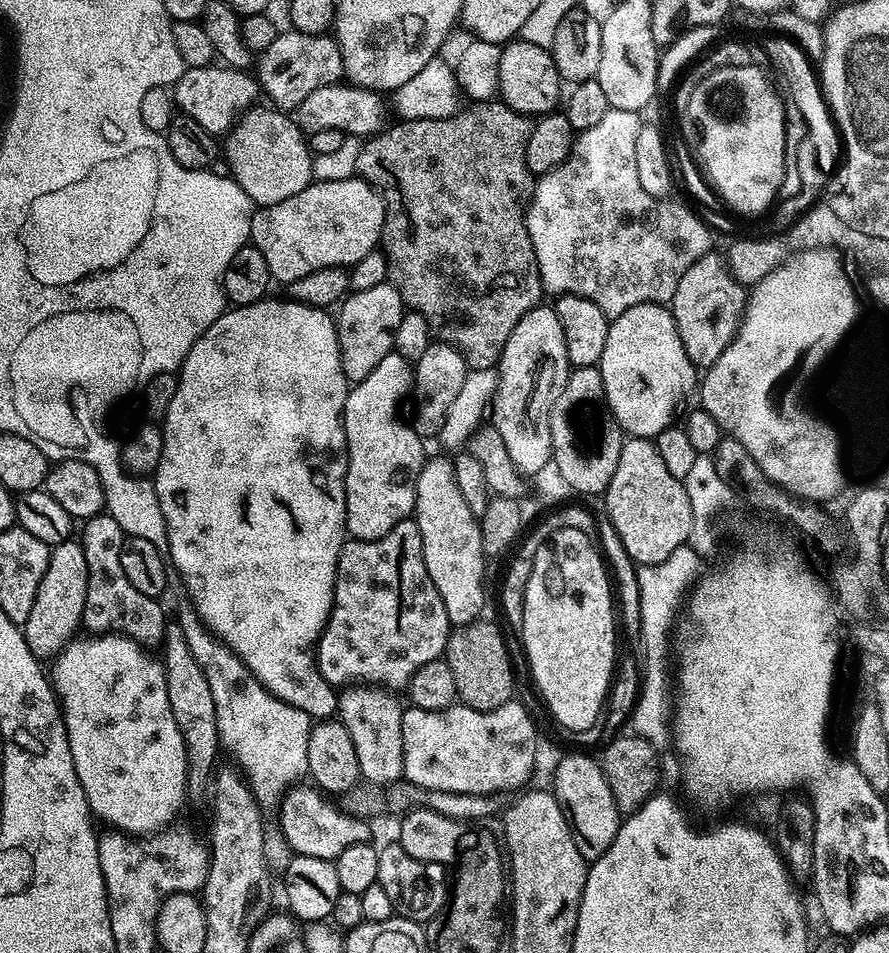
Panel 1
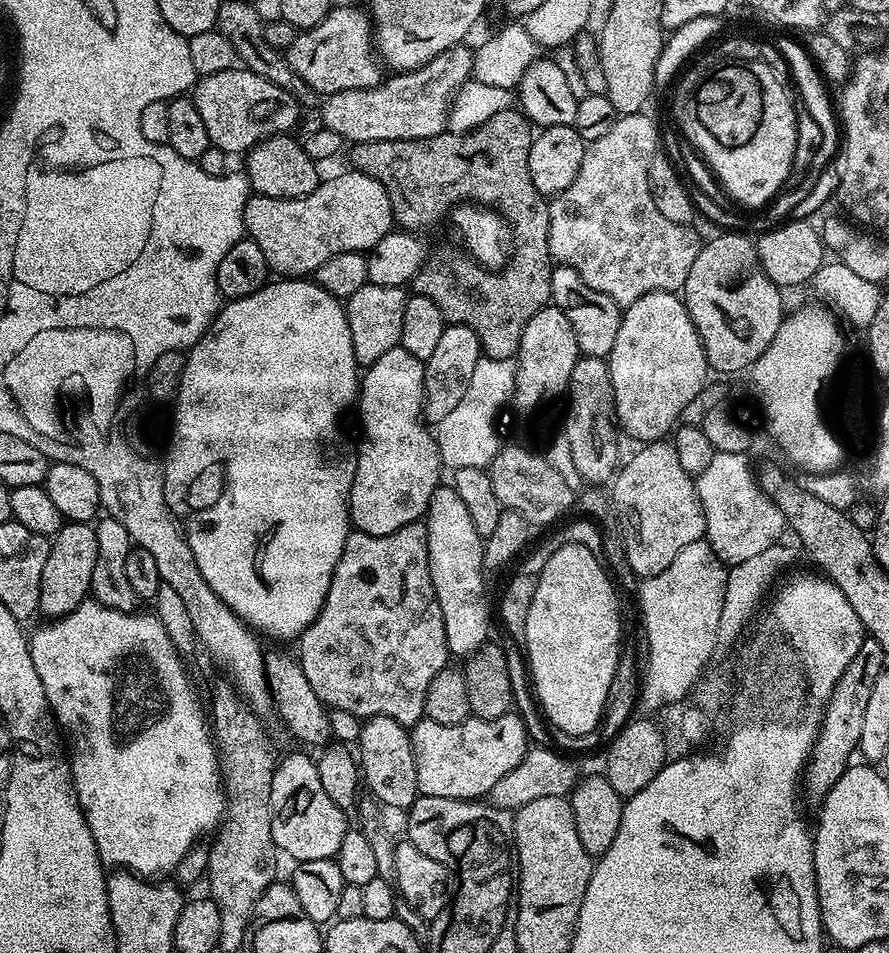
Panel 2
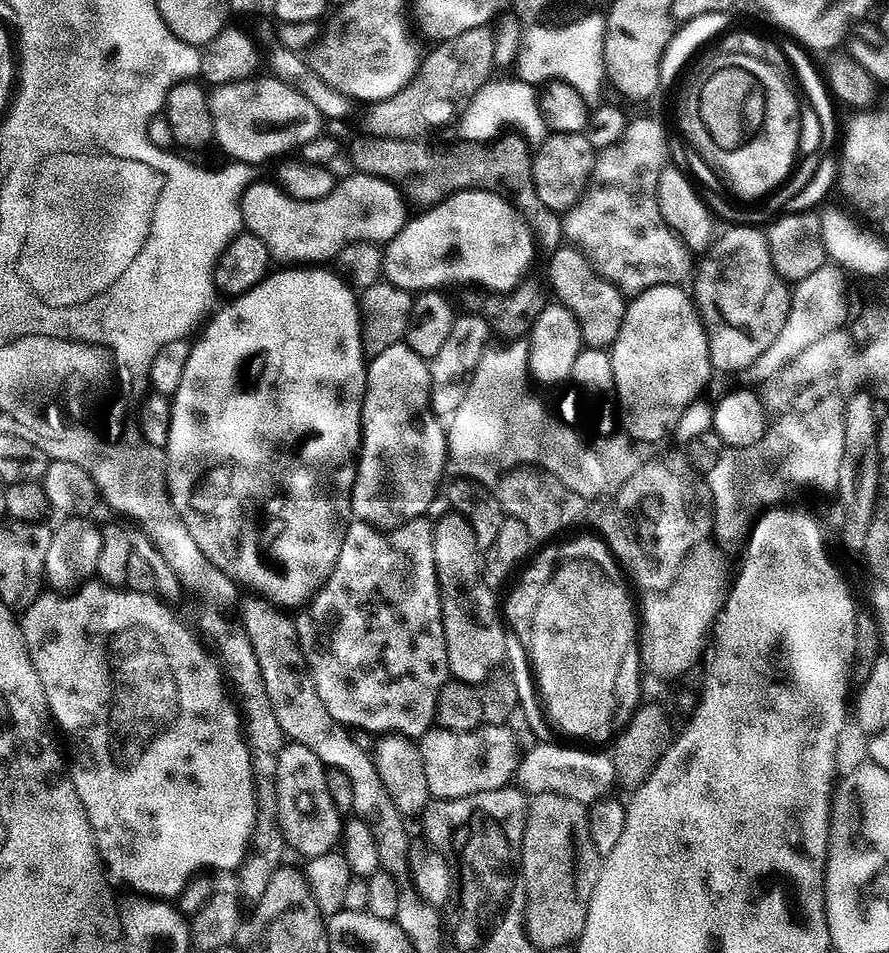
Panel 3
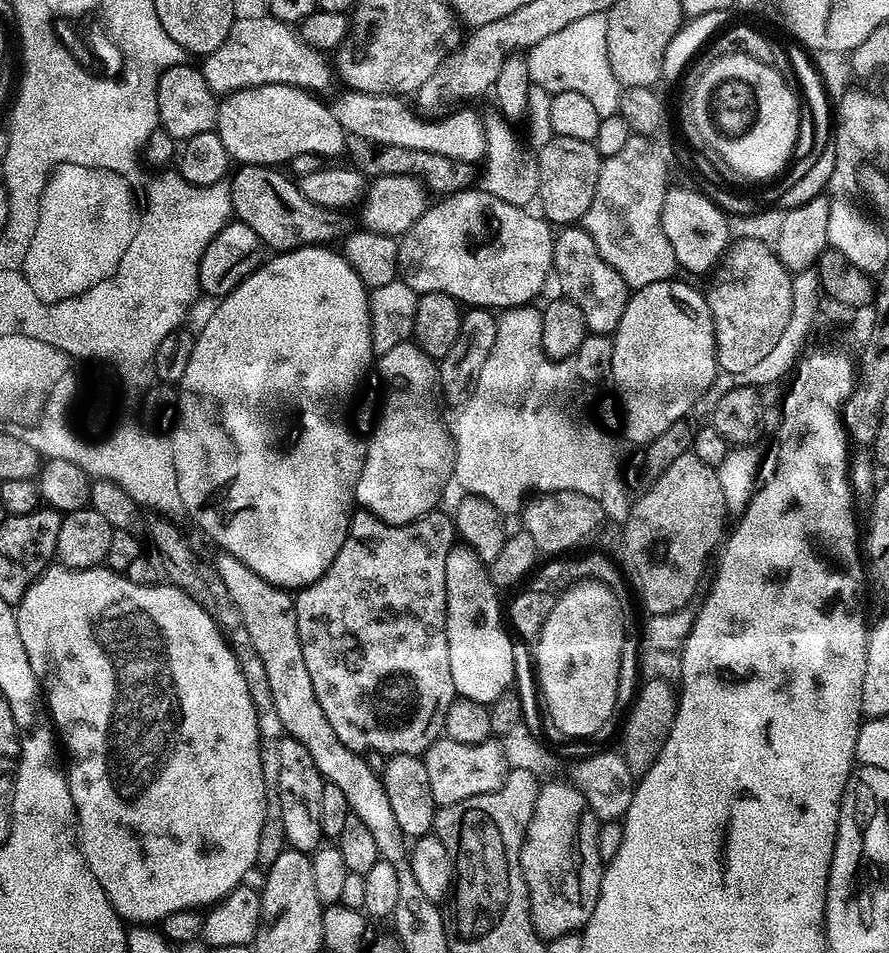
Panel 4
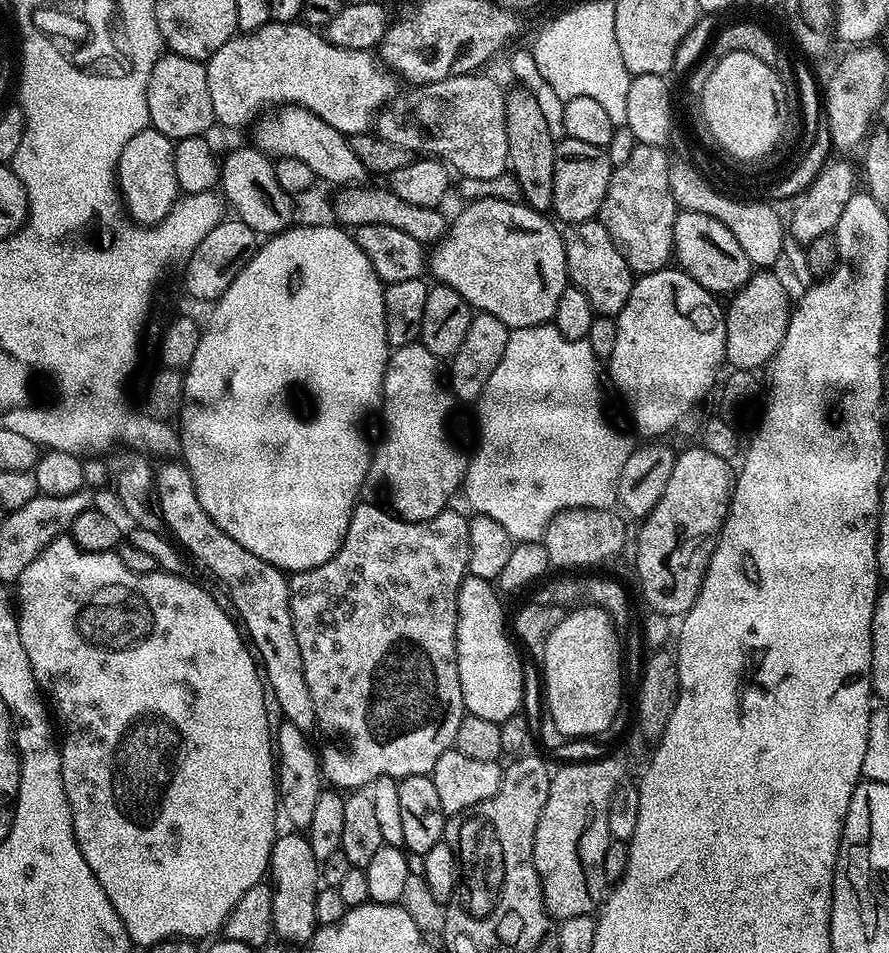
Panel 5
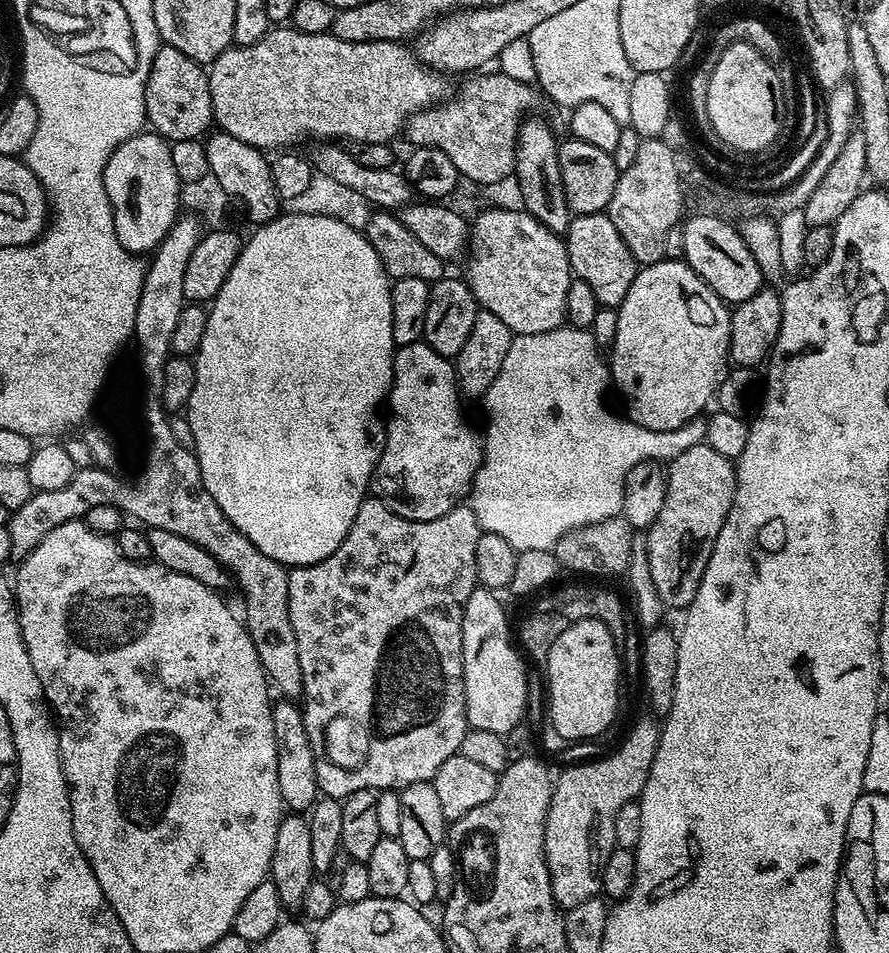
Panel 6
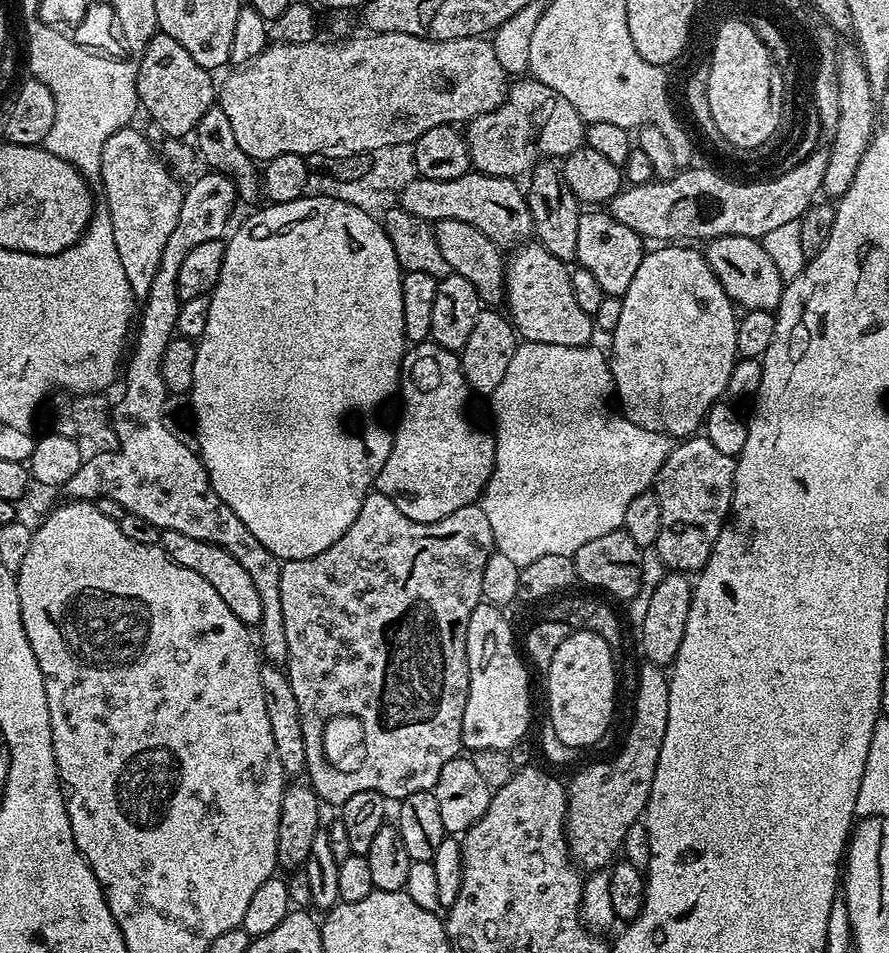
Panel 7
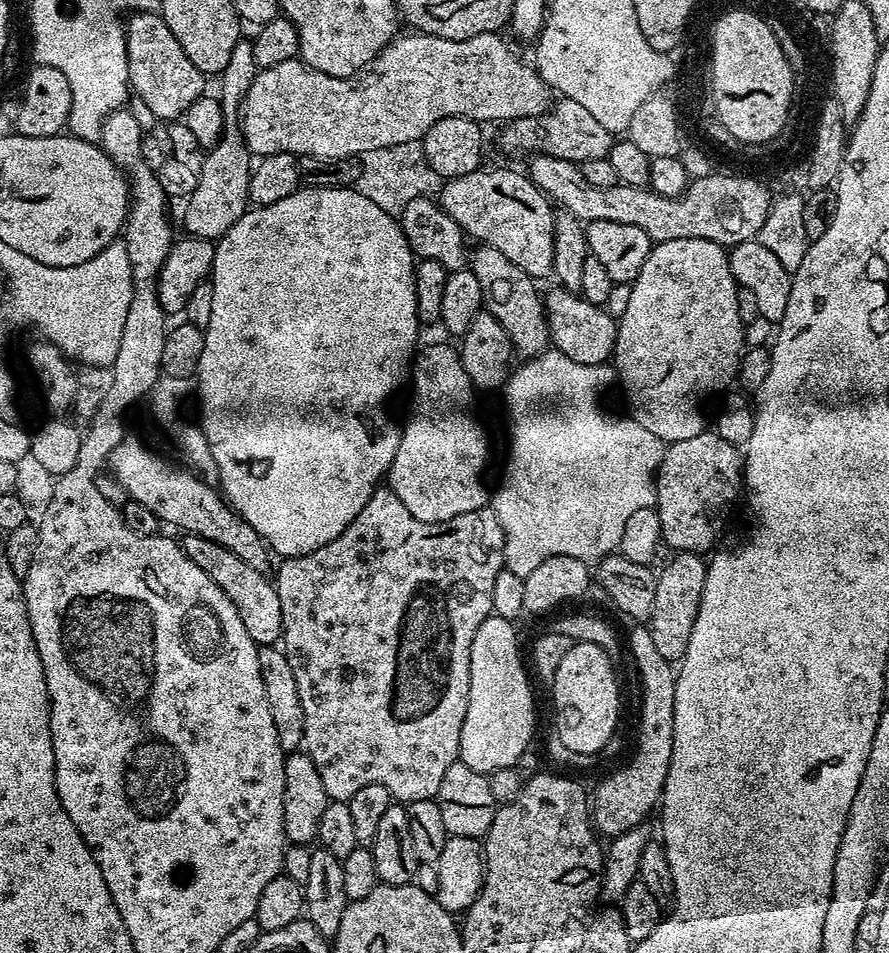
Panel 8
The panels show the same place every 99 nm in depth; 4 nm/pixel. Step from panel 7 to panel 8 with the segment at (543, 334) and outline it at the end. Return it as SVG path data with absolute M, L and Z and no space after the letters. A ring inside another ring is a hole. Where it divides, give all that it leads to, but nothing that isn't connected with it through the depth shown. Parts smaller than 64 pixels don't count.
M560 286L554 288L549 296L547 293L543 297L543 302L548 313L548 334L555 351L566 354L566 358L574 358L574 362L582 362L583 364L605 363L616 350L617 321L601 305L586 302L583 296L574 292L567 292Z

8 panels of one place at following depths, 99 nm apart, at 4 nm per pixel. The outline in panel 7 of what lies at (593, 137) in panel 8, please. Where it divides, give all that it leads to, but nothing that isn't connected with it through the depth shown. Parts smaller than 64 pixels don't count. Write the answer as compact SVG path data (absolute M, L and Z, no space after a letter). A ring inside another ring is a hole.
M520 78L511 85L508 96L492 112L483 112L467 121L466 139L472 168L482 174L520 178L531 173L545 158L569 156L574 150L585 147L586 121L558 94L541 80Z

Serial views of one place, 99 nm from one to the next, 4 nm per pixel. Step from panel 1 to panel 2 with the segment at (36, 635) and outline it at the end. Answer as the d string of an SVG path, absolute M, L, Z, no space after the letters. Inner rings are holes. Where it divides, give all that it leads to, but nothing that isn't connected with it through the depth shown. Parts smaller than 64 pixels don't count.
M64 523L48 545L46 567L42 570L40 612L48 618L70 614L82 601L89 599L92 591L94 562L98 558L98 538L91 523Z

